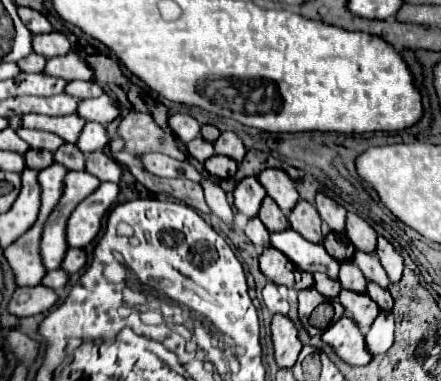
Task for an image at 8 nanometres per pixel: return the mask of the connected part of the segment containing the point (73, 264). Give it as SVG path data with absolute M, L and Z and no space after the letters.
M69 248L63 262L61 262L61 270L65 270L67 274L75 274L85 266L85 250L83 248Z

